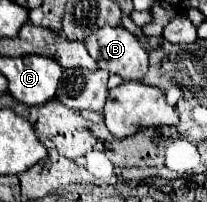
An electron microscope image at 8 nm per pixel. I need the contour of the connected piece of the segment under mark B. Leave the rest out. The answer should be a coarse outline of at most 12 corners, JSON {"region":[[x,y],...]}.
{"region":[[122,26],[84,40],[98,68],[140,80],[148,54]]}

